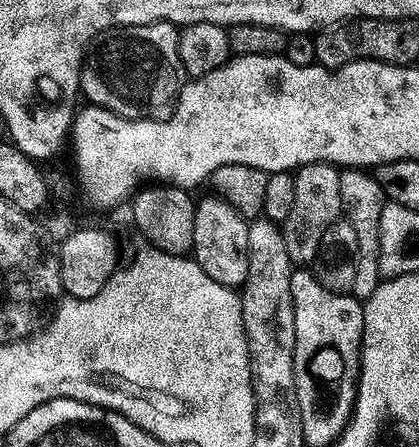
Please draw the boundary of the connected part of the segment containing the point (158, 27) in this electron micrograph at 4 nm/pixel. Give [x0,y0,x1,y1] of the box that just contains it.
[80,21,186,121]

